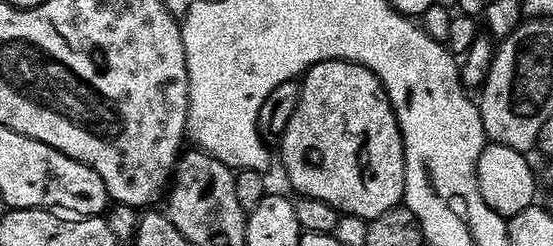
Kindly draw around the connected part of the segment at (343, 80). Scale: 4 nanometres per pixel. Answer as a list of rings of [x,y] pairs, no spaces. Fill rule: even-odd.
[[[321,60],[304,73],[300,86],[301,101],[279,141],[281,164],[296,195],[327,202],[338,213],[367,221],[398,207],[405,195],[405,147],[385,87],[377,75],[351,60]]]

